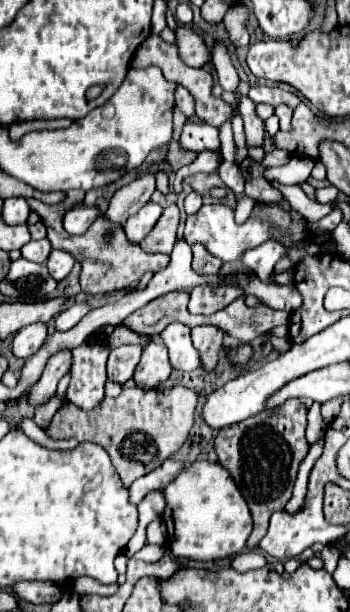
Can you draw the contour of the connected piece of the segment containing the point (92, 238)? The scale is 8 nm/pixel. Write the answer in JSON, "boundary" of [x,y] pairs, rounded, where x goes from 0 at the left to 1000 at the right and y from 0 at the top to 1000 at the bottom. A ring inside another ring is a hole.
{"boundary":[[[211,309],[194,315],[194,322],[166,332],[166,335],[126,335],[103,325],[80,325],[86,338],[120,355],[120,361],[131,364],[137,371],[137,394],[149,397],[154,407],[183,407],[194,413],[206,413],[240,436],[234,436],[234,446],[229,446],[229,466],[234,466],[234,475],[251,479],[251,482],[280,482],[280,479],[320,479],[320,475],[343,475],[343,472],[366,472],[377,462],[394,462],[406,456],[411,446],[446,446],[457,440],[469,440],[486,426],[480,417],[463,417],[463,413],[440,413],[440,417],[423,417],[400,407],[400,400],[377,400],[360,394],[354,387],[354,377],[349,371],[331,371],[331,368],[314,368],[303,364],[303,358],[286,358],[286,364],[274,371],[257,371],[240,387],[206,387],[194,384],[183,374],[177,374],[177,351],[206,342],[217,332],[229,332],[240,325],[240,315]],[[314,377],[326,381],[314,397],[297,397],[291,394],[291,384]]]}

